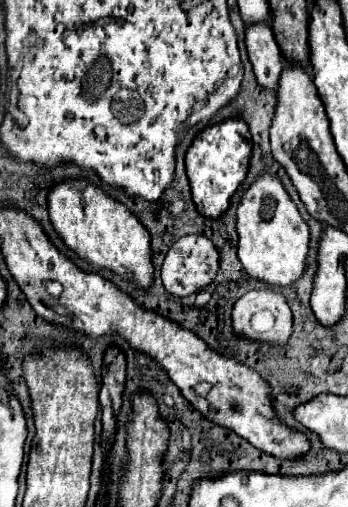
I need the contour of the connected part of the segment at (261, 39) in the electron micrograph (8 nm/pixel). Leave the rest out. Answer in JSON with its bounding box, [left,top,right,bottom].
[246,24,284,92]

